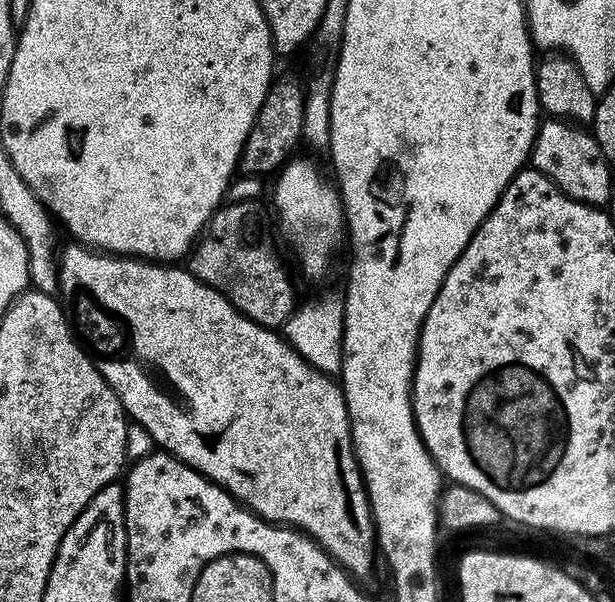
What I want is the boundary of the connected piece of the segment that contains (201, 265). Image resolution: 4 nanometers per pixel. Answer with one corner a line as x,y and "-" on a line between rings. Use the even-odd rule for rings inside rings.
245,200
239,204
227,203
219,207
214,216
207,222
202,235
194,242
188,253
188,271
212,290
220,293
238,312
243,312
249,320
262,324
266,328
281,329
285,320
293,314
296,307
294,300
294,284
290,281
290,272
281,268
272,257
266,256
270,244
262,240
262,208
261,203

